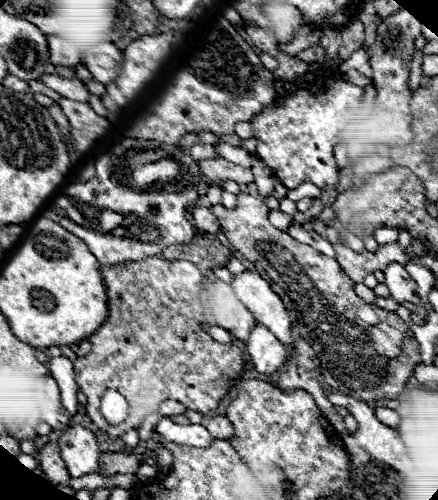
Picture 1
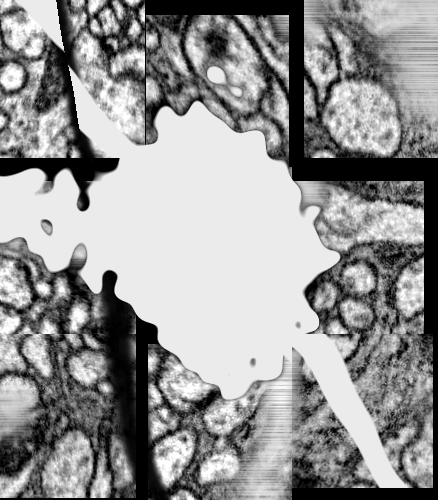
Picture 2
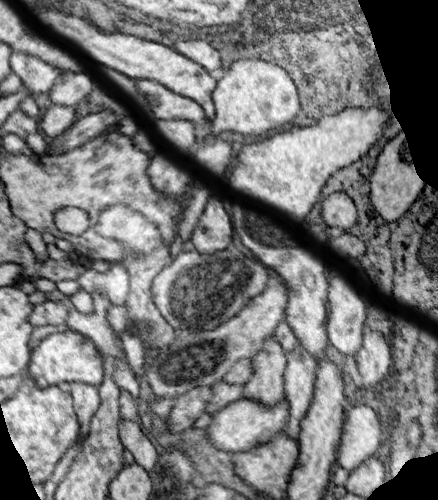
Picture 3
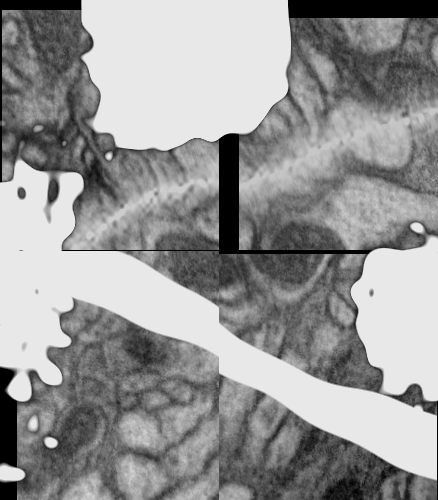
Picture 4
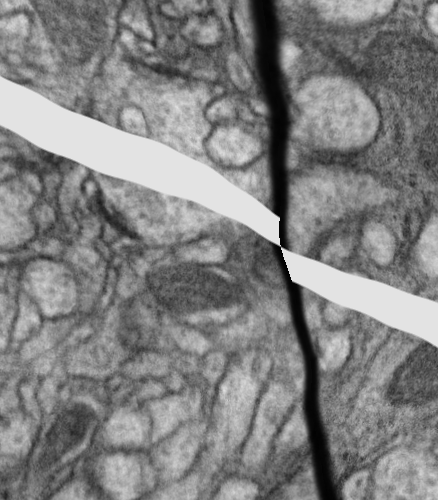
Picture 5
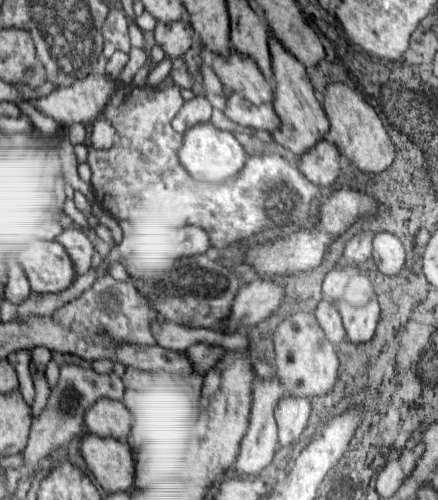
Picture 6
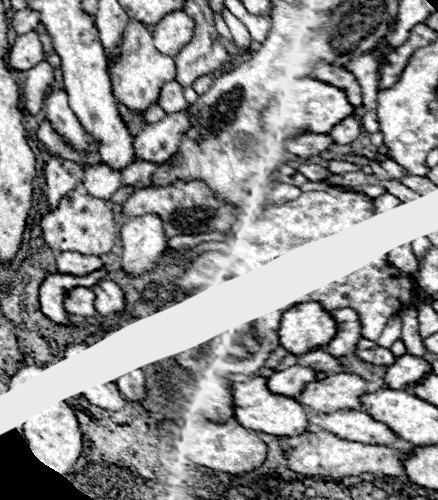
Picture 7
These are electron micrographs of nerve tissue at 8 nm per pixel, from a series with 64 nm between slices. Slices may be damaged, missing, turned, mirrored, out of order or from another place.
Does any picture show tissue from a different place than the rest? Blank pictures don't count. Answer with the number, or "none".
1

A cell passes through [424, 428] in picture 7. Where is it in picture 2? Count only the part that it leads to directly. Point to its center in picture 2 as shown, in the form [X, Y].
[224, 61]

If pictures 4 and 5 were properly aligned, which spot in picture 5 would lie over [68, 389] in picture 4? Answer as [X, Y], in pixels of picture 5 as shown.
[57, 392]

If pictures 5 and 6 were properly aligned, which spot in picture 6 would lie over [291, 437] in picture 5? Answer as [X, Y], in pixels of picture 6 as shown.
[287, 432]

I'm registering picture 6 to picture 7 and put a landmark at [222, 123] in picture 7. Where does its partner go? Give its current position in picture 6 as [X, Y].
[112, 327]

